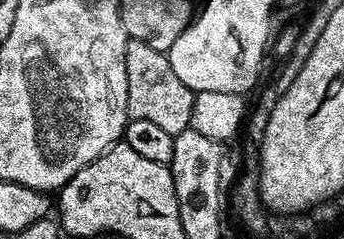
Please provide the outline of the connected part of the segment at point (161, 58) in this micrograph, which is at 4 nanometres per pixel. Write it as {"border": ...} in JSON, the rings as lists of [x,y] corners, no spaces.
{"border":[[[129,39],[125,53],[127,64],[127,108],[132,120],[148,120],[163,132],[178,134],[190,129],[191,108],[195,91],[187,88],[179,76],[175,76],[175,68],[171,68],[166,51],[156,50],[143,44],[143,40]]]}

